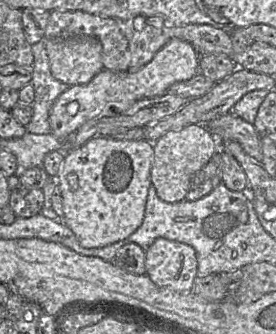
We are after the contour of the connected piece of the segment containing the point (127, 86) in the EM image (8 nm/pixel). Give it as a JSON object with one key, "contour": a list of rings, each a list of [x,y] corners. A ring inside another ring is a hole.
{"contour":[[[174,38],[154,55],[152,60],[136,71],[111,71],[103,68],[87,84],[69,86],[55,100],[49,114],[51,133],[61,141],[66,141],[85,122],[97,116],[113,116],[125,113],[136,101],[165,94],[176,82],[191,79],[199,72],[199,53],[187,41]]]}

